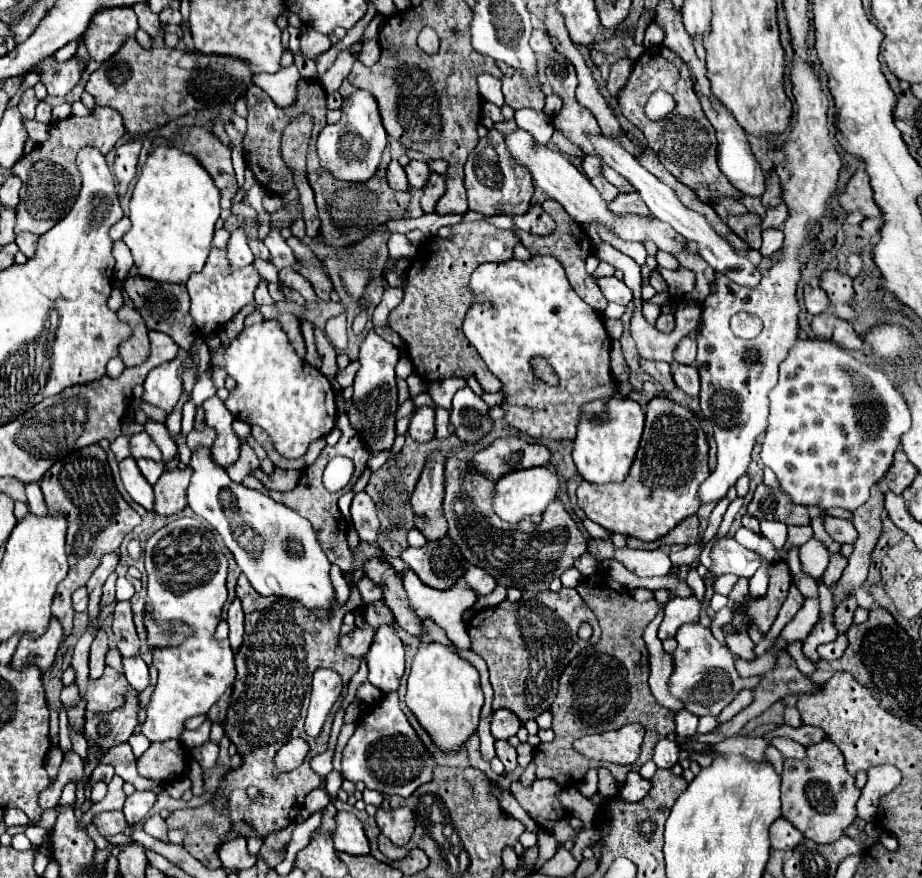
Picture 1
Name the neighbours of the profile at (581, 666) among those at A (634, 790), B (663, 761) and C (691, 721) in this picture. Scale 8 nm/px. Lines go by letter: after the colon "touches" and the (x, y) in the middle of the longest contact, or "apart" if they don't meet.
A: touches (629, 772)
B: touches (655, 745)
C: touches (674, 722)

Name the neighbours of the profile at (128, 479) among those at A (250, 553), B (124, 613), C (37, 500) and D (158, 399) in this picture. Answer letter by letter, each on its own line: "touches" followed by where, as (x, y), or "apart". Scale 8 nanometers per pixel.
A: apart
B: apart
C: apart
D: apart

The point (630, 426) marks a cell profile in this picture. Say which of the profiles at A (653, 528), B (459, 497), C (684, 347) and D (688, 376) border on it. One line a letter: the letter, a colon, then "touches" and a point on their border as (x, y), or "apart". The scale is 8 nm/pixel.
A: touches (632, 462)
B: apart
C: apart
D: apart

